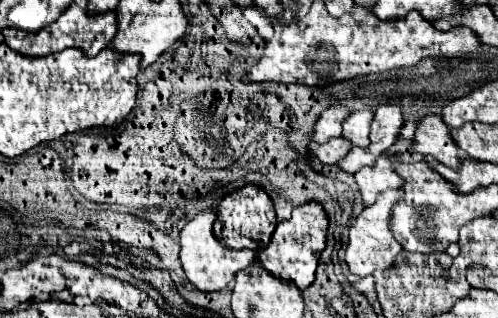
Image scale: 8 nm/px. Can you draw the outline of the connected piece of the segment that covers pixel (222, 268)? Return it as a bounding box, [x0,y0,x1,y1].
[180,205,256,291]

